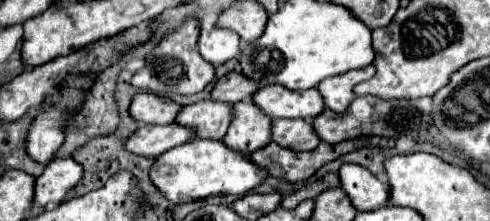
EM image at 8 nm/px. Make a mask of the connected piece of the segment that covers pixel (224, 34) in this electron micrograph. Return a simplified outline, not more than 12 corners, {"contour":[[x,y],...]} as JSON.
{"contour":[[230,29],[202,31],[198,49],[214,65],[238,55],[240,37]]}

